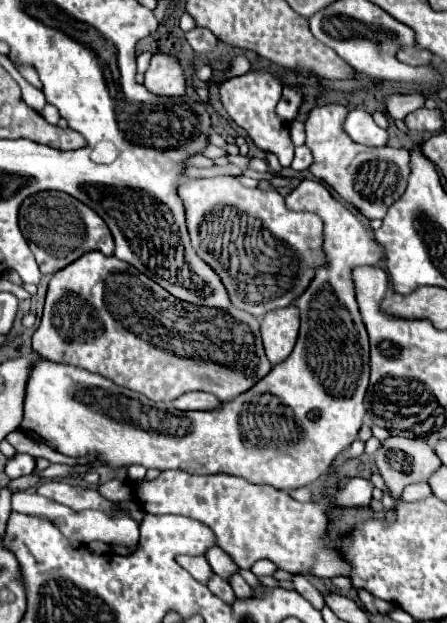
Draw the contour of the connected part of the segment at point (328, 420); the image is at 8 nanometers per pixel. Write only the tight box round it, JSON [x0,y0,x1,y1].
[20,181,384,491]

